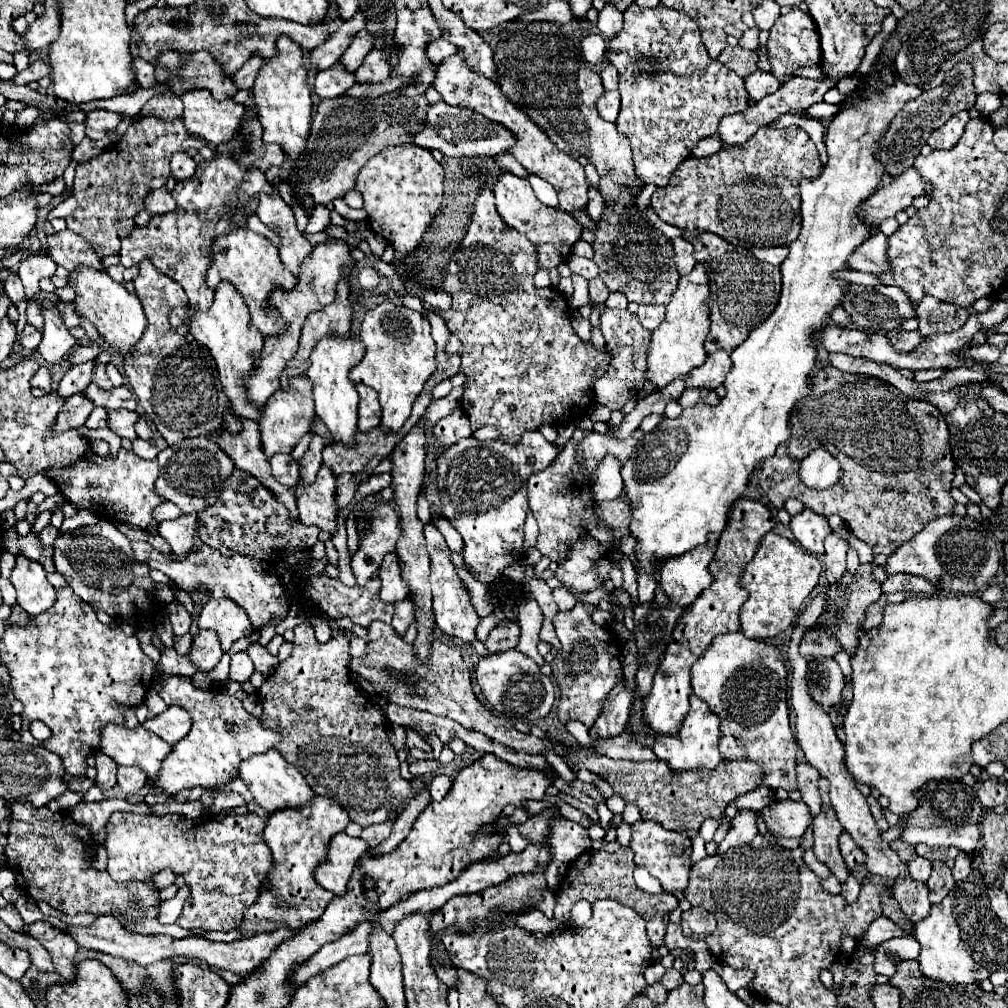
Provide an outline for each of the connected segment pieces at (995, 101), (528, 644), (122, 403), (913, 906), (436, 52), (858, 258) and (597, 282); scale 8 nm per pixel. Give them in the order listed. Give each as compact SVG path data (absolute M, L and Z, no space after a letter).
M979 94L975 102L975 108L981 112L981 116L995 112L999 106L1001 106L1001 98L995 94Z
M523 600L519 604L517 621L519 626L521 626L521 638L519 638L517 650L527 654L539 666L543 666L543 656L537 652L539 630L541 630L544 621L539 604L535 600Z
M91 384L85 390L85 394L93 400L95 406L105 406L109 410L115 410L115 408L135 410L135 406L137 406L135 396L127 386L117 386L117 388L111 388L111 390L103 390L97 384Z
M905 876L899 884L893 886L893 896L899 908L903 908L905 916L910 919L913 928L929 914L931 902L927 900L927 894L929 894L927 884L915 882L911 876Z
M437 38L437 40L427 42L425 50L427 50L427 58L437 66L437 64L441 64L441 60L445 60L447 56L451 56L457 50L457 46L453 46L445 38Z
M877 232L875 236L871 236L871 240L861 244L851 254L851 260L849 260L851 270L871 272L871 274L883 274L883 272L891 270L887 250L889 250L887 236L883 236L883 232Z
M601 278L589 280L589 296L591 296L593 302L605 302L605 300L607 300L607 294L609 294L609 290L607 290L607 286L603 284Z

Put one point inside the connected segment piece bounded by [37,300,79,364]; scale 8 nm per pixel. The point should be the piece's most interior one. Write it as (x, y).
(57, 342)

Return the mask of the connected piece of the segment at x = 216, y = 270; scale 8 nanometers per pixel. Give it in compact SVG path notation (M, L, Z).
M239 228L239 232L215 238L213 250L215 256L211 268L207 270L207 286L215 290L221 282L231 282L249 308L251 326L255 326L263 334L263 338L285 334L287 322L281 318L275 306L269 306L269 296L277 288L291 292L295 288L295 278L291 276L291 272L287 272L287 268L283 268L277 248L263 234L255 234L249 228Z

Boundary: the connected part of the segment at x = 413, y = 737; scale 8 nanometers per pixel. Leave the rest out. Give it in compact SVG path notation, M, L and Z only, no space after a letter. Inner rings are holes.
M406 728L406 730L407 730L407 739L405 743L405 748L407 750L418 748L425 752L431 751L431 746L422 738L422 736L419 733L413 732L411 728Z

